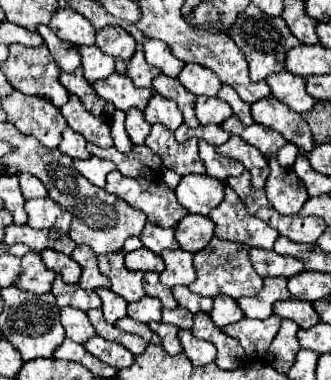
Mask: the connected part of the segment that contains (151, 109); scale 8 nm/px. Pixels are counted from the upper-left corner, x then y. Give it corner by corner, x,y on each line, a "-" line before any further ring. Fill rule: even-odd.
153,93
153,97
149,99
147,107
145,107
145,119
153,125
153,123
163,123
169,129
177,129
183,123
183,115
177,107
175,101
161,97
159,93

